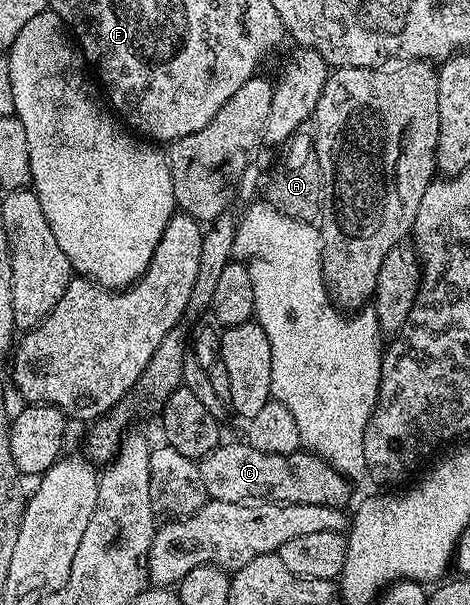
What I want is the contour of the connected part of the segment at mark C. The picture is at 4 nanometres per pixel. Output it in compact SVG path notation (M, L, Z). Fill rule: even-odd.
M223 442L216 450L212 450L207 456L197 461L200 470L200 478L206 487L206 495L211 500L220 502L273 502L275 504L311 504L312 506L332 506L342 508L345 500L350 496L350 488L347 477L340 475L327 460L321 460L313 452L299 450L288 454L268 454L264 450L256 450L251 444L239 442L229 444Z

